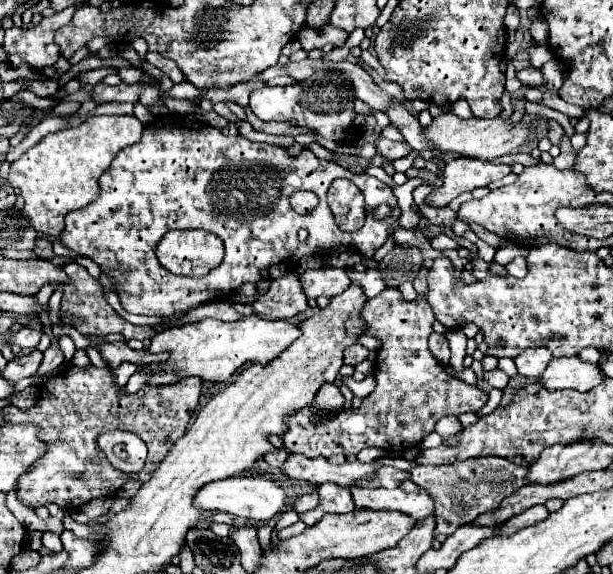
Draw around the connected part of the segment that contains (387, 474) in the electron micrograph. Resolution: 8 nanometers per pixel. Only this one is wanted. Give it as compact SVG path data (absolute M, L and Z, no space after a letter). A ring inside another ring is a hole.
M384 466L378 470L380 474L376 476L376 480L366 480L366 482L360 482L358 486L384 486L384 488L396 488L400 486L400 482L404 480L410 480L410 472L408 470L396 470L392 466Z

